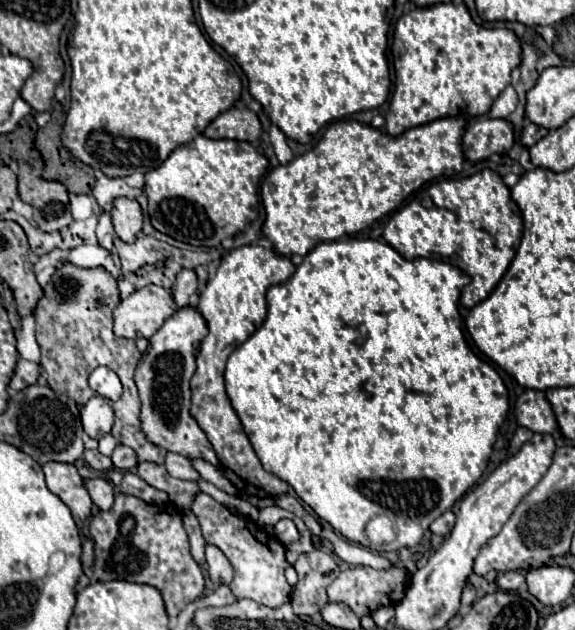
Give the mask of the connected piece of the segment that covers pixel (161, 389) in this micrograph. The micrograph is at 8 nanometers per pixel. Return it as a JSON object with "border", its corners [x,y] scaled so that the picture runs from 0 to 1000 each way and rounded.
{"border":[[[334,487],[310,490],[299,503],[285,510],[285,516],[261,535],[261,548],[247,563],[233,605],[243,624],[247,652],[243,652],[243,678],[254,697],[289,716],[313,719],[323,729],[355,729],[369,738],[379,738],[376,719],[358,694],[358,687],[344,678],[344,671],[330,662],[330,598],[341,586],[337,570],[348,554],[348,538],[362,529],[355,519],[355,506]]]}

